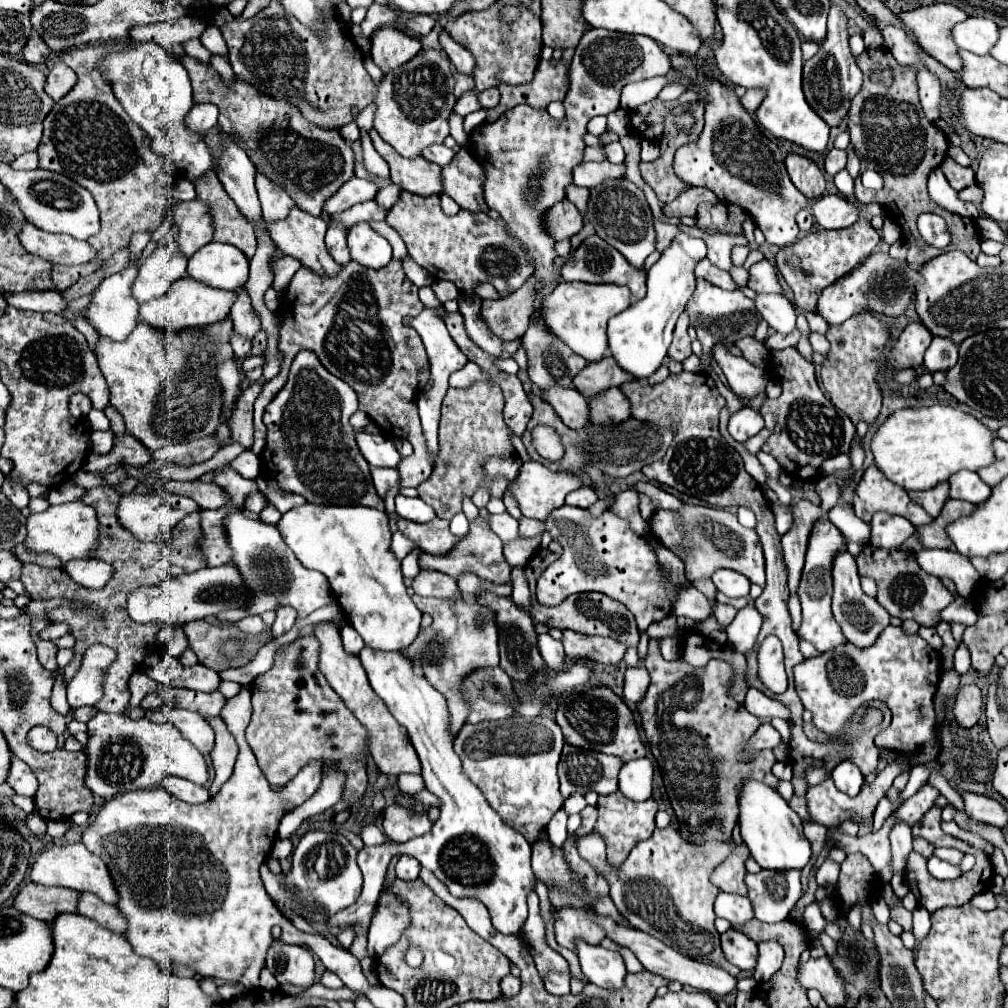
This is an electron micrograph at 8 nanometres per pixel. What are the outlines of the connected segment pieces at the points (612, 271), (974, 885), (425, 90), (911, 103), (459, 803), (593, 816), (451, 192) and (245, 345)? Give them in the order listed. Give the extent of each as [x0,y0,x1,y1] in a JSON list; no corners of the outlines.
[[561,236,647,300],[907,841,993,914],[373,48,457,156],[849,48,979,266],[329,646,535,934],[575,806,598,836],[441,148,487,212],[231,330,251,358]]

